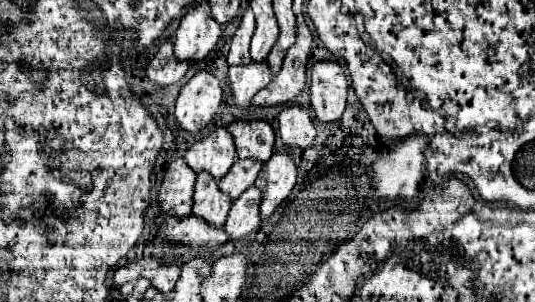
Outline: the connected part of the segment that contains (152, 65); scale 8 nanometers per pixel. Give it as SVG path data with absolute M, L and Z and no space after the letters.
M166 41L158 47L158 53L154 55L154 59L148 63L146 67L146 77L154 83L158 83L160 87L168 87L178 83L188 71L188 65L180 65L174 57L172 57L172 43Z

